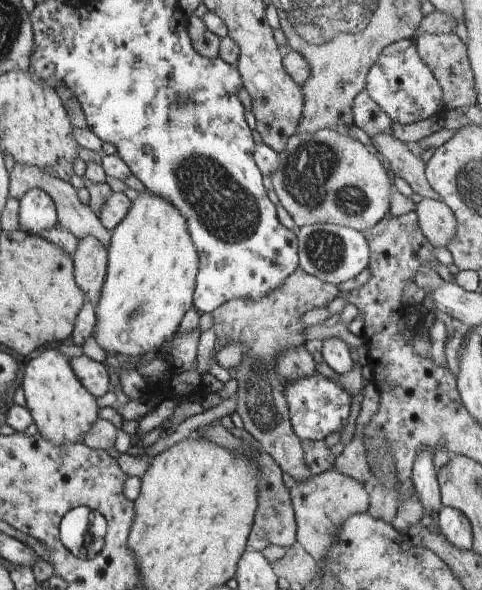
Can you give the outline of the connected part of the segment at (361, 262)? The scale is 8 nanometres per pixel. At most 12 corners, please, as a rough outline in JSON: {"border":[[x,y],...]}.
{"border":[[302,226],[299,267],[334,284],[369,267],[363,232]]}

